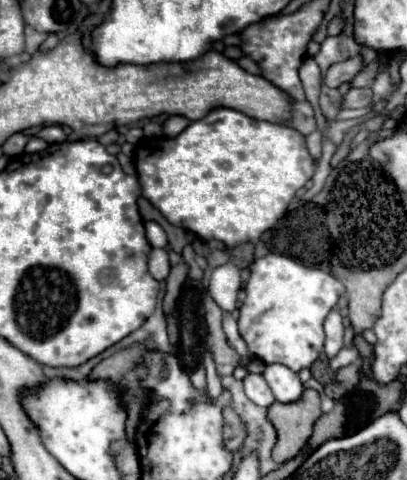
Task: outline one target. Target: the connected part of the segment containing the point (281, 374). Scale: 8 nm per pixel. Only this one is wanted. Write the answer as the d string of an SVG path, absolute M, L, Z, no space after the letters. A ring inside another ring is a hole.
M266 365L264 379L268 381L276 401L280 401L280 403L292 403L292 401L300 399L302 391L304 391L298 375L284 365Z

